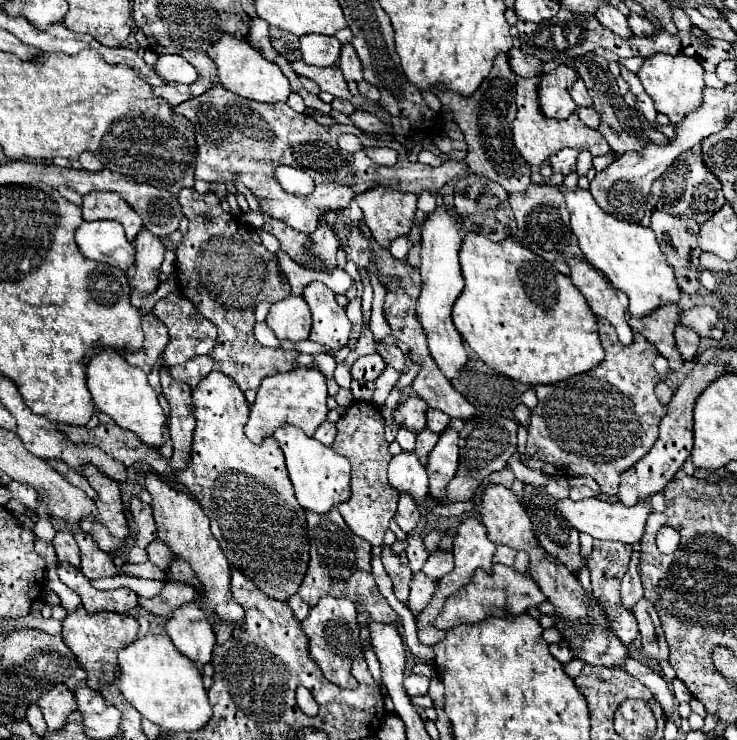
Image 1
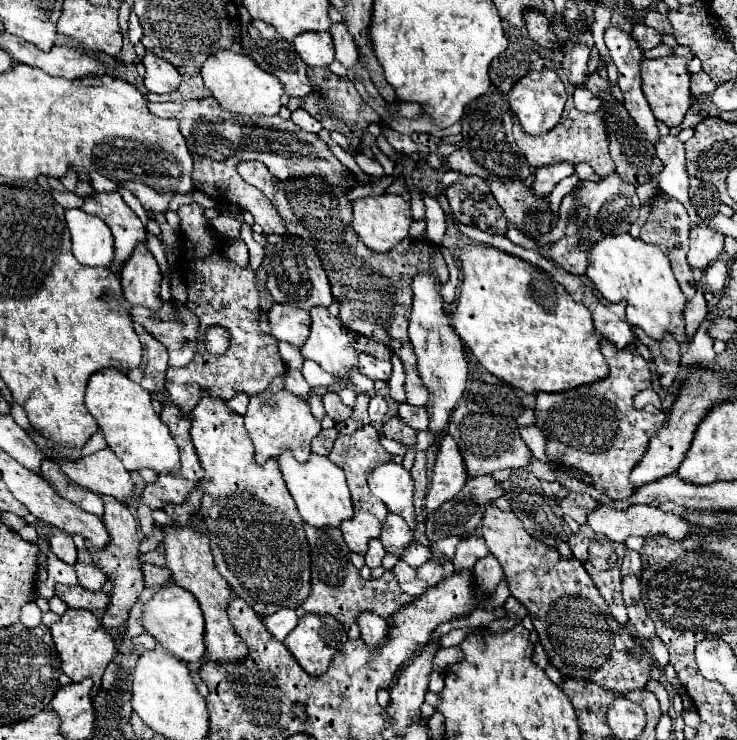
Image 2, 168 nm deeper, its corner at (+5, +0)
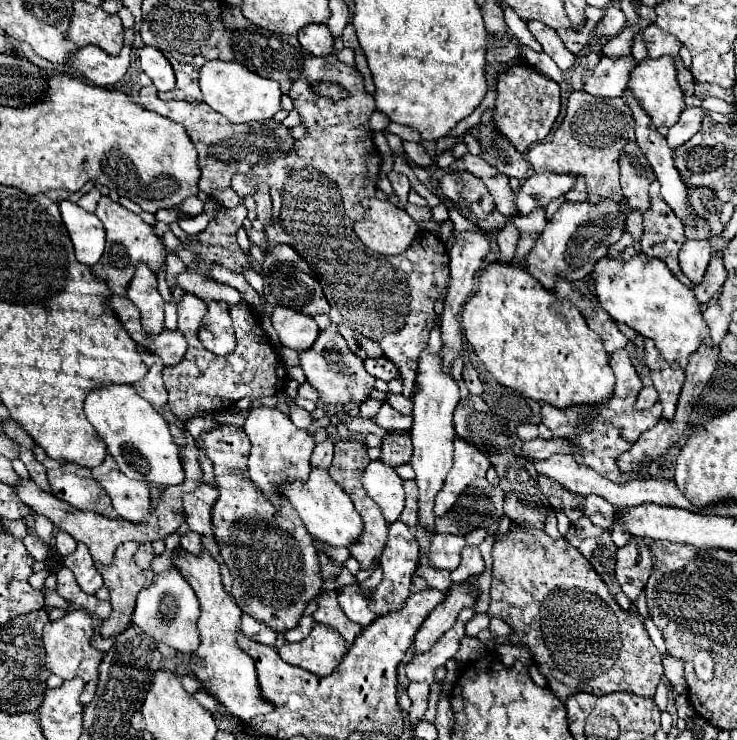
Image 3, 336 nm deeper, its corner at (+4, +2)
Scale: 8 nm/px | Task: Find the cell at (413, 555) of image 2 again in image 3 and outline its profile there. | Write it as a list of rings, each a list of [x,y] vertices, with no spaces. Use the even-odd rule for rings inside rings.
[[[418,565],[416,573],[422,575],[424,581],[426,581],[430,587],[442,589],[443,593],[449,591],[452,587],[450,571],[448,570],[430,569],[430,565]]]

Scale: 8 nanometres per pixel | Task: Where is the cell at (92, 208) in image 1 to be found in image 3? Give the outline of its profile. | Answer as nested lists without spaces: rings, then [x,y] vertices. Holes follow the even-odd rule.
[[[108,195],[100,197],[96,215],[104,223],[104,229],[106,229],[106,249],[104,249],[104,255],[98,261],[98,265],[92,267],[94,275],[106,279],[110,285],[110,291],[114,295],[126,295],[126,287],[134,275],[136,265],[144,261],[156,273],[164,265],[168,251],[158,241],[158,235],[152,231],[152,227],[140,219],[140,215],[128,211],[118,201],[112,201]]]

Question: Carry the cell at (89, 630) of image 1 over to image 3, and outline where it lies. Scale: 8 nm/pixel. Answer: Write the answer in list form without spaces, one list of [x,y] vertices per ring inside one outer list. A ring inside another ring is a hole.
[[[82,609],[68,611],[62,619],[46,623],[44,633],[42,633],[42,641],[44,641],[44,649],[46,649],[46,667],[62,679],[82,677],[86,687],[84,687],[80,701],[84,705],[90,703],[94,697],[94,689],[98,685],[98,667],[100,667],[100,661],[104,657],[104,653],[100,649],[92,647],[92,643],[90,643],[94,633],[96,633],[96,629],[94,629],[92,617]]]

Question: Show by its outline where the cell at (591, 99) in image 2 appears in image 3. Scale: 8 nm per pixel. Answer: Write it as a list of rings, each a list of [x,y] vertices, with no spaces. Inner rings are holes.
[[[632,55],[620,59],[602,57],[592,75],[586,79],[584,91],[594,97],[620,97],[634,67],[636,61]]]

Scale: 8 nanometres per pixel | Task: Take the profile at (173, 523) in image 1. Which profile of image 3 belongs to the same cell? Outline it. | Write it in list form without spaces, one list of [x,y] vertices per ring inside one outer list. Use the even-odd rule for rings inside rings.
[[[202,547],[200,555],[192,555],[184,549],[172,551],[172,561],[176,569],[182,573],[182,577],[190,583],[194,589],[198,601],[200,601],[200,619],[198,619],[198,631],[200,631],[200,647],[190,655],[190,669],[192,673],[206,685],[208,691],[212,691],[218,701],[240,721],[250,721],[256,715],[268,713],[272,705],[262,699],[258,693],[258,679],[256,679],[256,667],[248,653],[244,653],[236,643],[236,631],[240,629],[240,607],[236,605],[234,597],[226,593],[222,579],[220,579],[220,567],[210,557],[210,553]]]

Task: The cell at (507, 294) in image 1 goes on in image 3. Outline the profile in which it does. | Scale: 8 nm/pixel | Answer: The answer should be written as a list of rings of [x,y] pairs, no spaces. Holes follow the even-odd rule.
[[[492,261],[478,277],[478,291],[462,309],[462,329],[478,359],[492,377],[524,397],[544,401],[554,407],[606,401],[614,389],[614,373],[608,365],[608,353],[598,333],[594,333],[574,305],[562,305],[554,291],[542,287],[526,269],[516,263]]]

